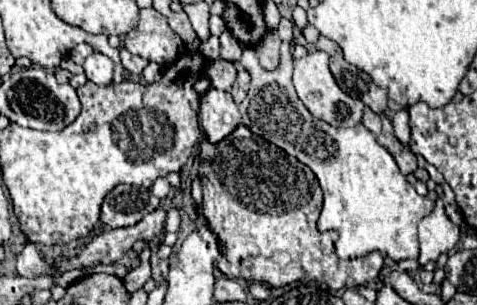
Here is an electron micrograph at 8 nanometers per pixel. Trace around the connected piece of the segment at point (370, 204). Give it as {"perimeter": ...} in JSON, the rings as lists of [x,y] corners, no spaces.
{"perimeter":[[[282,44],[280,66],[268,72],[260,66],[252,50],[242,52],[238,60],[252,76],[248,90],[246,124],[268,142],[282,148],[286,154],[306,164],[318,178],[324,192],[324,206],[318,218],[318,230],[336,230],[336,254],[338,258],[358,258],[374,250],[392,258],[418,258],[418,222],[430,214],[434,202],[420,196],[406,176],[398,170],[392,154],[380,146],[366,126],[356,124],[352,128],[334,128],[320,118],[312,118],[292,86],[292,52],[290,44]]]}

